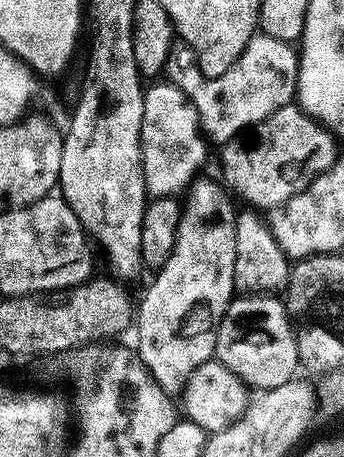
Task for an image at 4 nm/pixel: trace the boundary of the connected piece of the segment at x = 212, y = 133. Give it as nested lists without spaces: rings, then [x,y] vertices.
[[[253,34],[242,56],[222,76],[207,78],[196,63],[196,53],[185,42],[173,41],[170,56],[164,65],[163,77],[178,87],[196,109],[200,129],[209,143],[223,144],[240,137],[278,108],[293,105],[300,59],[289,43],[274,40],[274,36]]]

